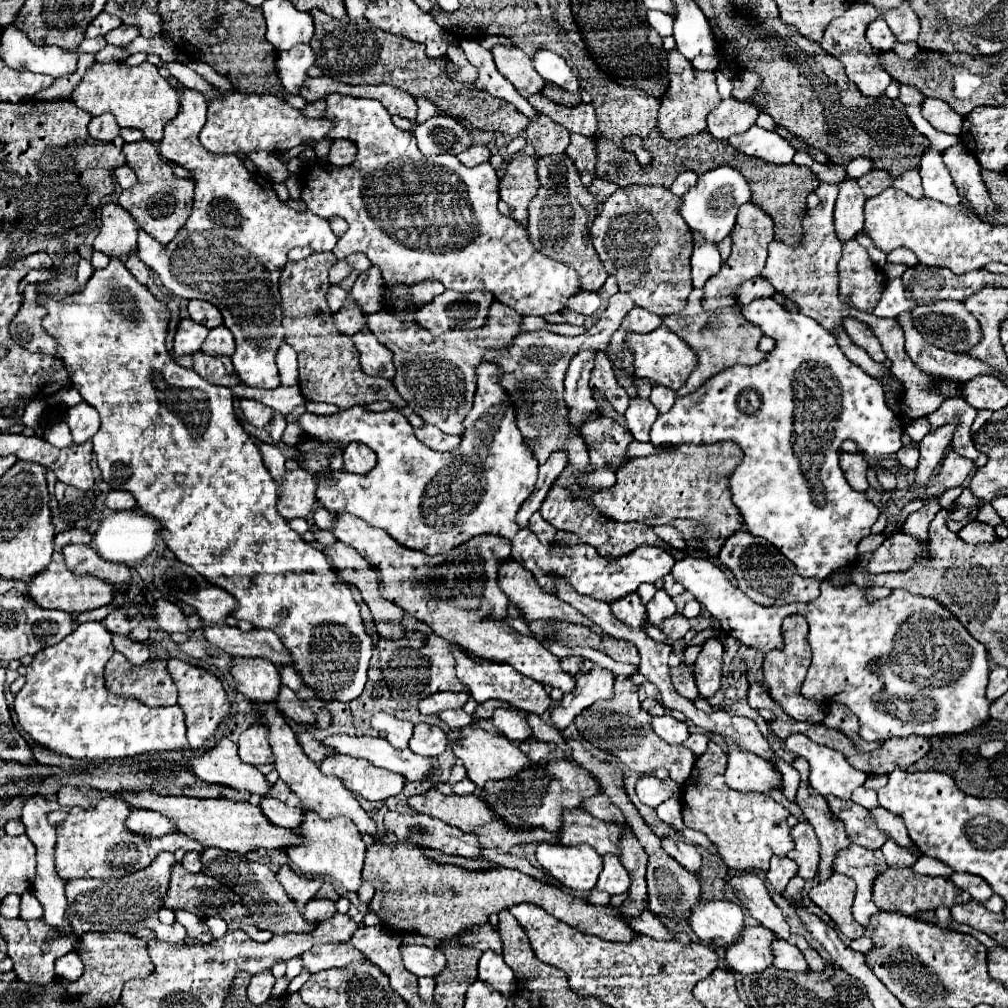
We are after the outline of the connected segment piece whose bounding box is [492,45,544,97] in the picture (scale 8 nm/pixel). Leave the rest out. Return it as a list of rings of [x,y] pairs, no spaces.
[[[496,45],[492,47],[492,55],[498,71],[518,89],[522,97],[530,97],[542,91],[544,81],[542,77],[538,77],[530,57],[522,49]]]

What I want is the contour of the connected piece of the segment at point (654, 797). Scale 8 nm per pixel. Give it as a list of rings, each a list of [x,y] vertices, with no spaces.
[[[646,775],[638,781],[636,785],[636,793],[640,797],[640,801],[648,807],[658,807],[660,803],[668,801],[668,799],[678,799],[682,797],[682,785],[672,781],[672,779],[664,779],[660,781],[658,777],[652,777],[652,775]]]

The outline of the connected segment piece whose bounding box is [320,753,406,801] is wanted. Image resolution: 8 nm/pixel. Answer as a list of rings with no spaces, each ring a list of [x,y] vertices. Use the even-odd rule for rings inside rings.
[[[336,753],[334,757],[326,757],[320,763],[320,769],[324,775],[338,777],[348,791],[368,801],[384,801],[392,795],[398,795],[406,781],[402,775],[378,769],[366,759],[356,759],[340,753]]]

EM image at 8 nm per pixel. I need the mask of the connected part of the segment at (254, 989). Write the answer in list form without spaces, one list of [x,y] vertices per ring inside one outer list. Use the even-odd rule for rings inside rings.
[[[260,973],[260,975],[254,975],[250,985],[248,985],[248,999],[252,1005],[262,1005],[268,997],[270,997],[270,991],[274,987],[274,975],[272,973]]]

